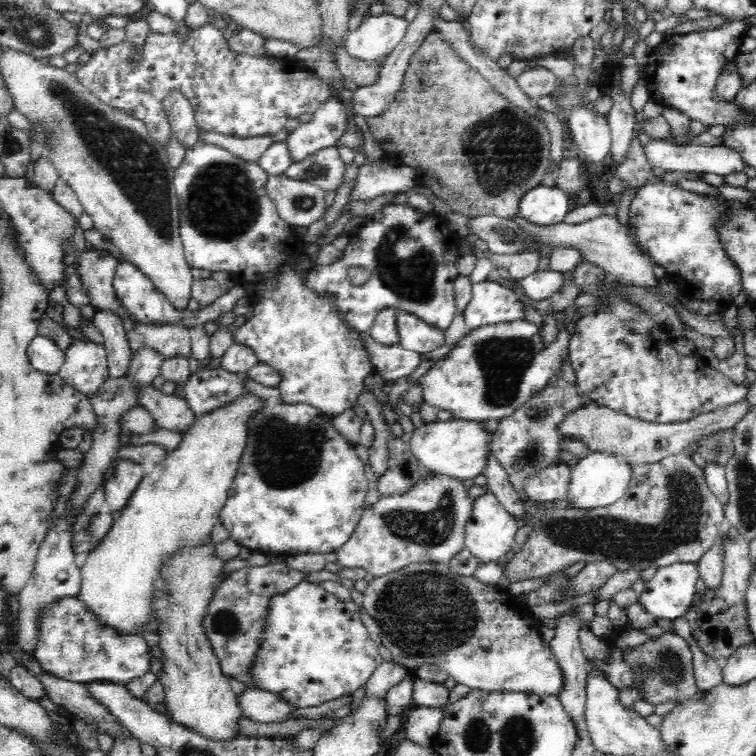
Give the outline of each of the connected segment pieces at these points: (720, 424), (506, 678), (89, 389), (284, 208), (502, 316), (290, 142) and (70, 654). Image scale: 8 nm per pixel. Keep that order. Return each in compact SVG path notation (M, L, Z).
M745 398L737 404L714 410L712 413L700 414L687 422L659 424L630 418L619 411L585 402L582 408L572 414L566 414L565 418L562 418L557 431L561 434L562 439L574 437L586 444L590 452L602 451L615 454L633 467L644 463L661 462L669 455L687 452L693 443L701 440L701 437L709 435L715 437L720 430L732 429L748 414L748 410L751 408Z
M425 562L412 563L390 574L378 578L374 577L368 581L366 588L361 593L361 606L363 606L370 618L373 618L373 620L379 623L379 628L384 638L382 643L392 653L395 664L404 665L411 671L422 665L436 665L442 668L444 672L447 672L447 676L452 677L458 684L464 684L468 688L489 693L521 692L532 693L540 697L558 696L564 690L564 686L566 686L566 679L564 679L563 669L559 665L559 660L552 653L550 643L544 641L540 636L539 620L530 613L529 606L522 602L522 599L516 595L511 595L506 588L502 589L498 584L490 585L482 583L476 577L473 577L473 575L458 575L449 565Z
M72 338L59 376L86 397L94 397L109 377L107 352L101 344Z
M284 174L279 176L268 175L266 190L282 220L288 222L294 228L308 227L325 214L326 202L324 196L327 192L308 182L290 179Z
M490 277L473 284L472 296L463 316L467 331L514 319L524 320L524 303L511 287Z
M333 96L313 111L309 122L300 123L285 140L293 163L300 162L306 155L316 154L317 150L337 146L338 139L345 133L346 105Z
M71 595L48 603L39 614L35 656L44 672L62 680L81 684L104 680L120 685L146 674L153 657L142 637L104 623L83 599Z

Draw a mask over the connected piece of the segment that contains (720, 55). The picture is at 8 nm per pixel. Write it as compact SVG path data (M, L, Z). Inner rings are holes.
M720 26L686 36L666 37L662 44L652 48L645 66L644 79L650 99L665 108L677 108L690 120L700 120L708 127L722 124L728 128L730 123L739 121L736 101L718 101L712 92L722 68L740 55L740 46L746 37L740 34L744 34L744 30L722 30Z

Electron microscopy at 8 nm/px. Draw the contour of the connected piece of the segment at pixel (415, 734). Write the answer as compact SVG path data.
M414 706L403 715L405 738L418 746L433 746L440 726L444 707L428 708Z

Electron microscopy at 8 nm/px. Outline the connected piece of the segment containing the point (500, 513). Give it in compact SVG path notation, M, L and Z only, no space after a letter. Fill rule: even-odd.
M489 491L474 498L472 506L473 510L470 512L468 523L465 524L465 548L470 550L472 556L476 556L479 562L496 564L502 556L506 556L510 552L512 544L515 544L514 536L520 528L518 521L495 497L495 494Z

